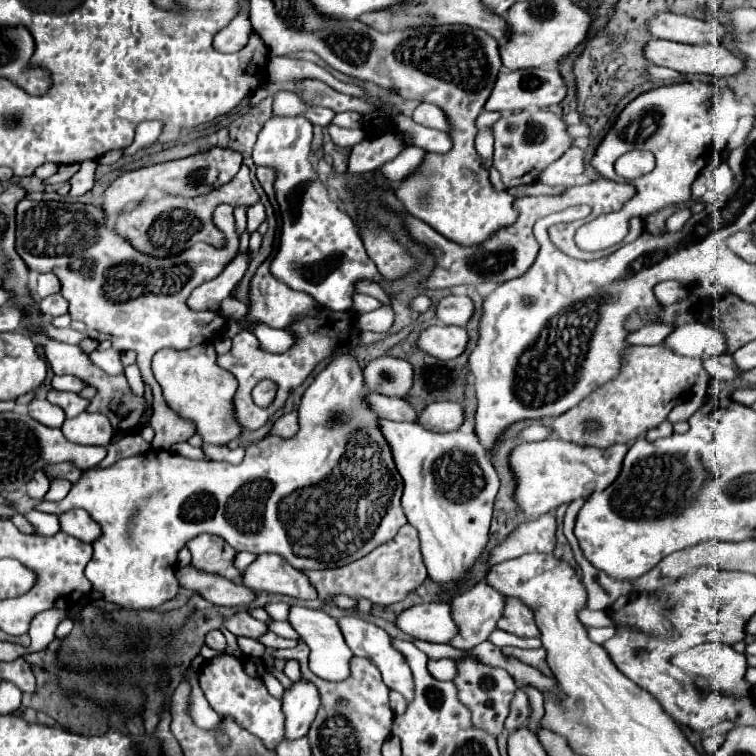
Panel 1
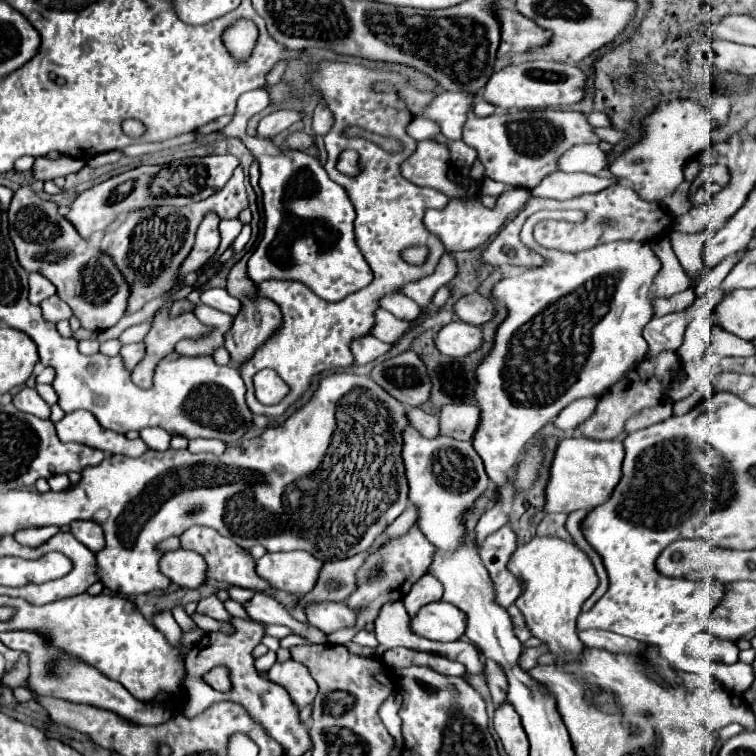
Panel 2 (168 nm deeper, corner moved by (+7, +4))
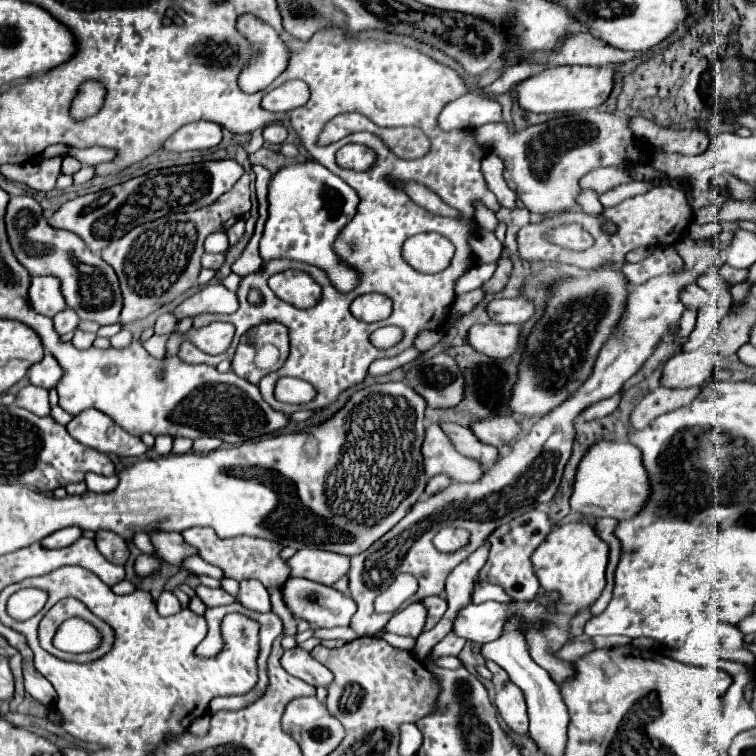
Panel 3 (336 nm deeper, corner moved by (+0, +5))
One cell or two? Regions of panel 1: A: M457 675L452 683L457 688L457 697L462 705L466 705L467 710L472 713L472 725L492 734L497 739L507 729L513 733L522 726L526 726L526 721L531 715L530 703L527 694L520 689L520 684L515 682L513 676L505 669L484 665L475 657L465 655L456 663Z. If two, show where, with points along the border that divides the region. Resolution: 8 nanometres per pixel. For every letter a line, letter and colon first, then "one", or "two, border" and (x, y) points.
A: two, border (519, 687), (511, 699), (509, 712), (504, 720), (504, 727)

